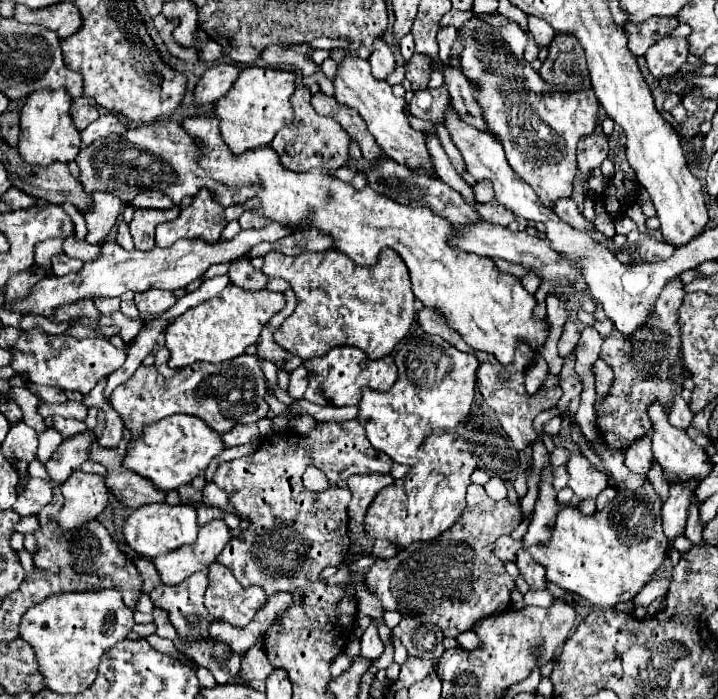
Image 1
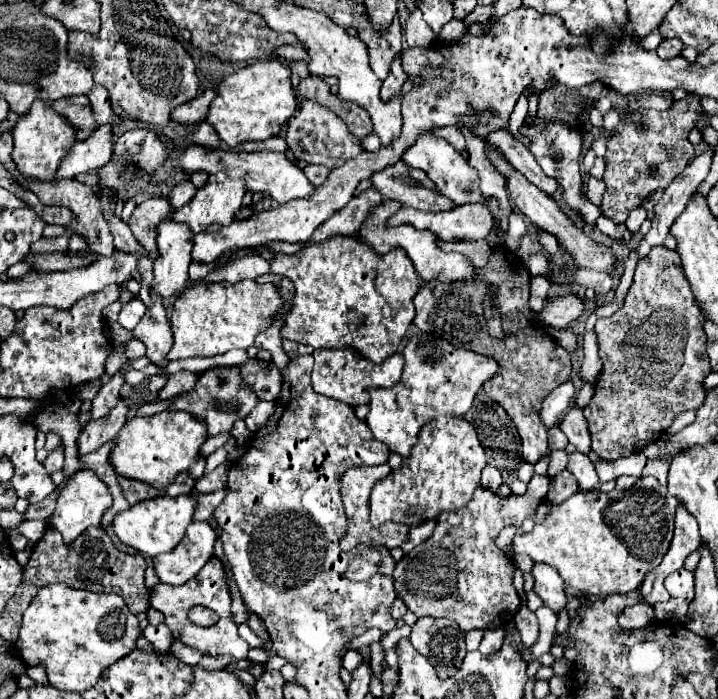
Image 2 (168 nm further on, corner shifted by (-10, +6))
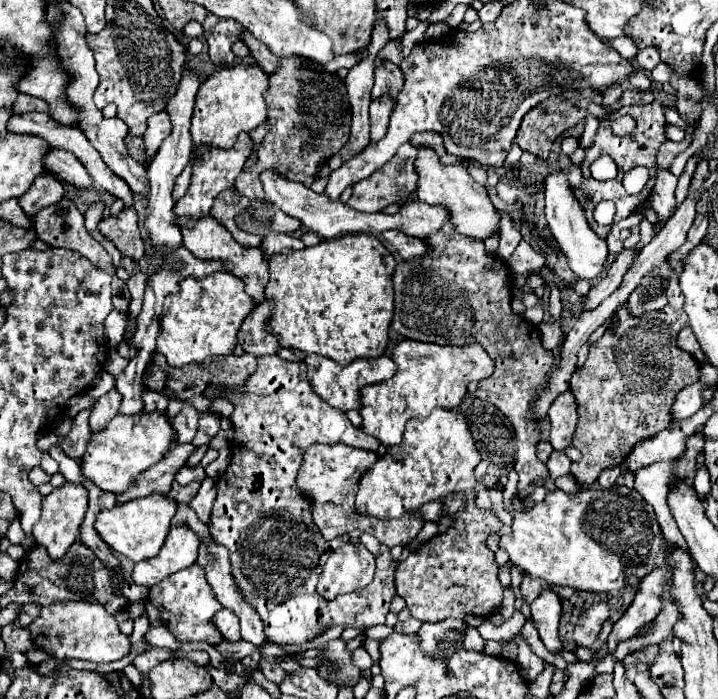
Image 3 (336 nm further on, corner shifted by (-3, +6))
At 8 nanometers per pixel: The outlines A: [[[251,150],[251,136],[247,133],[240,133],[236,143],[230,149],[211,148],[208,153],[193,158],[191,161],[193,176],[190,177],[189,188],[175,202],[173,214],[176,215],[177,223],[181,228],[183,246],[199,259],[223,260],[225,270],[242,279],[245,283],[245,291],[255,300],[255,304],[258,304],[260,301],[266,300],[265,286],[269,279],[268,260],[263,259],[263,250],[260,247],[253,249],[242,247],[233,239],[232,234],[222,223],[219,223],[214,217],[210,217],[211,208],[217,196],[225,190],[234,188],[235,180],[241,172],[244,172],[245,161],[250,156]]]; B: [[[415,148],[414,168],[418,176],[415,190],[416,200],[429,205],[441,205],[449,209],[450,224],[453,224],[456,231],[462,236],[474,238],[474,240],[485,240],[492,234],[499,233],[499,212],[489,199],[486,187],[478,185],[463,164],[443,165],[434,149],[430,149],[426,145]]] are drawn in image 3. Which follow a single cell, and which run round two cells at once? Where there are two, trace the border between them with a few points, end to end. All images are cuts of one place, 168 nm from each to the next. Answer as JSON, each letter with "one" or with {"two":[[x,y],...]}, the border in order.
{"A":{"two":[[209,216],[203,216],[193,222],[190,222],[183,216],[177,218]]},"B":"one"}

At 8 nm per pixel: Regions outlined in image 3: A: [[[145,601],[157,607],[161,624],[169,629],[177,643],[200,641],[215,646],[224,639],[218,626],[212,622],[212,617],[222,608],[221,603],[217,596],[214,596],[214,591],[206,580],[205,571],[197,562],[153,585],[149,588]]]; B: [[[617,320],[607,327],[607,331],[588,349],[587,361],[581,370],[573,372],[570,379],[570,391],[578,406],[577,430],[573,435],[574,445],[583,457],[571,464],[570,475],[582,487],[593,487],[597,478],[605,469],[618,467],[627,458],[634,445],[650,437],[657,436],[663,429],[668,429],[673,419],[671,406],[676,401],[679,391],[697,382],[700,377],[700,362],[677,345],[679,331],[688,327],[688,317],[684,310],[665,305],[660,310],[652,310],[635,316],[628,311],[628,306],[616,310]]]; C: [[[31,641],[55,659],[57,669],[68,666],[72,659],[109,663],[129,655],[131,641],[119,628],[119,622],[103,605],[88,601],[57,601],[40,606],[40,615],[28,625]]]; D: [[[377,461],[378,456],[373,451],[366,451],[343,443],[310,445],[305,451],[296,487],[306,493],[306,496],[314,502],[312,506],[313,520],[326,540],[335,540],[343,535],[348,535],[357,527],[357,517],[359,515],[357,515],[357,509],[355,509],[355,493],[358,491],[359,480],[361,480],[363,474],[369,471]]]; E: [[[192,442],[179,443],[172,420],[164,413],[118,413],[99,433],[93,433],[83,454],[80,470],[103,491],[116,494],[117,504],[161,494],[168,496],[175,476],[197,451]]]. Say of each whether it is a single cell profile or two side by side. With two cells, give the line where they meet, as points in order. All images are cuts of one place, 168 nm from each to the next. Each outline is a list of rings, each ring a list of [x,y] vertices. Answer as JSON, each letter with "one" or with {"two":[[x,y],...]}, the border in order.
{"A":"one","B":"one","C":"one","D":"one","E":{"two":[[177,441],[157,462],[149,466],[132,486],[116,494]]}}

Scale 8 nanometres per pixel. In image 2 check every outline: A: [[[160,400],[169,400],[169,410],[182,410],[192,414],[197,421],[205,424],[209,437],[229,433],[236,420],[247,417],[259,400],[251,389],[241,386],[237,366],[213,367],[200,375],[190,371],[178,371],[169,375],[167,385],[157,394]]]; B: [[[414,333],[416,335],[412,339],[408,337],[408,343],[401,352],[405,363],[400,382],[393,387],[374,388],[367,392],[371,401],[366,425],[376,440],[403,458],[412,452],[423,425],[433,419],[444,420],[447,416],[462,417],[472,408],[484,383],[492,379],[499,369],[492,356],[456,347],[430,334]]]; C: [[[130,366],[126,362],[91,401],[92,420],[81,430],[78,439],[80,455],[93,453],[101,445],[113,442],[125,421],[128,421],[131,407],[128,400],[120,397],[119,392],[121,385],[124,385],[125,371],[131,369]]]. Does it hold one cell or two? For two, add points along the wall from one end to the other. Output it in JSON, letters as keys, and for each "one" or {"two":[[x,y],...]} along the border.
{"A":{"two":[[199,375],[192,390],[168,399]]},"B":"one","C":{"two":[[119,396],[115,405],[106,414],[92,420]]}}

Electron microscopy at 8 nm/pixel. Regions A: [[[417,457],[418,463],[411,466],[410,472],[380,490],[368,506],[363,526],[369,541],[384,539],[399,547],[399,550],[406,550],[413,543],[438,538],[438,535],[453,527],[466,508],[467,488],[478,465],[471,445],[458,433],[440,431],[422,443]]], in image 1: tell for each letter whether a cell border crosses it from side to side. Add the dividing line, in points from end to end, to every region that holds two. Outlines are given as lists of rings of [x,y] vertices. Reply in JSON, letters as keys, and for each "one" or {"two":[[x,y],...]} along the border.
{"A":"one"}

